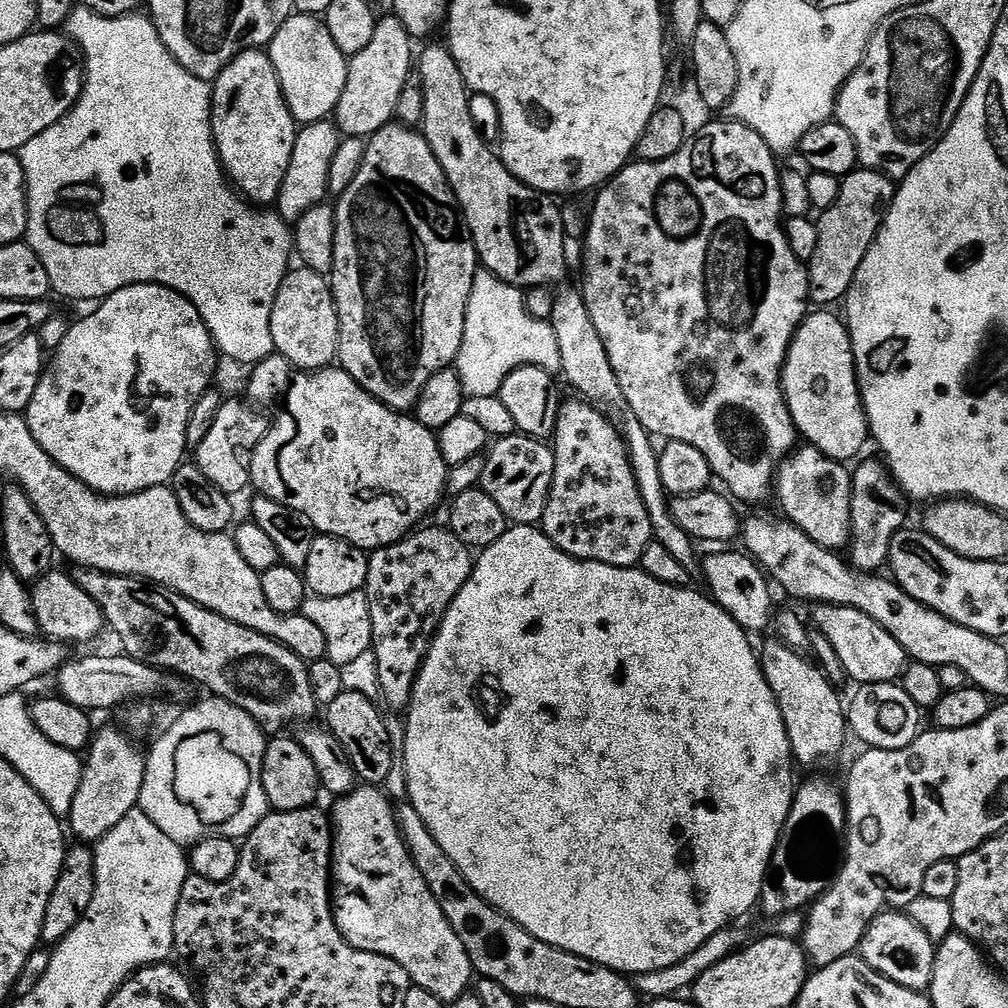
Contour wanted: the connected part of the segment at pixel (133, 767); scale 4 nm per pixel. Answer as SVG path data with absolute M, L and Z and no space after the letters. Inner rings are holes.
M104 728L92 737L82 764L84 773L80 779L80 789L78 794L74 794L74 806L66 818L71 835L73 832L77 841L95 842L102 839L110 830L114 830L114 826L118 826L118 822L122 822L122 818L126 818L126 814L130 814L130 810L139 805L146 756L136 749L135 742L127 736L129 733L124 732Z

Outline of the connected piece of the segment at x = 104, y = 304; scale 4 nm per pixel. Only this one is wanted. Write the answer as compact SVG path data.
M135 284L126 286L95 305L96 308L89 316L81 318L77 324L73 323L68 329L66 338L62 338L59 348L55 349L53 358L45 367L44 375L38 382L38 390L34 390L34 398L30 402L26 419L34 438L38 438L38 446L58 462L74 478L78 478L87 488L92 488L105 496L129 496L135 492L145 492L151 488L163 488L172 479L172 475L185 463L186 426L190 422L190 414L198 402L200 395L213 387L212 375L216 372L218 353L216 345L212 343L212 335L206 330L198 310L182 294L170 290L166 286L157 284Z

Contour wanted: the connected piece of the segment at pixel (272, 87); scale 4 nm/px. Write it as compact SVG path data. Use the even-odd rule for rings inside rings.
M250 48L247 52L239 52L233 60L226 65L222 70L222 74L217 76L214 83L211 85L212 90L212 141L216 143L216 152L220 155L220 162L224 166L224 175L234 185L237 192L241 196L247 198L253 205L256 206L272 206L275 205L280 187L282 186L282 178L286 178L286 166L290 166L290 154L294 154L294 142L298 125L296 119L290 114L288 103L284 101L284 95L280 89L278 76L272 66L272 60L269 58L267 51Z

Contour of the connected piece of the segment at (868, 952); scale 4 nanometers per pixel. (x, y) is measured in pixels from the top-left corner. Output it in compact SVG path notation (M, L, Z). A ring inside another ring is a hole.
M885 910L874 918L866 930L858 955L878 974L898 982L898 986L924 992L931 986L936 949L937 945L928 937L926 930L922 930L922 926L918 926L918 922L914 922L907 911Z

